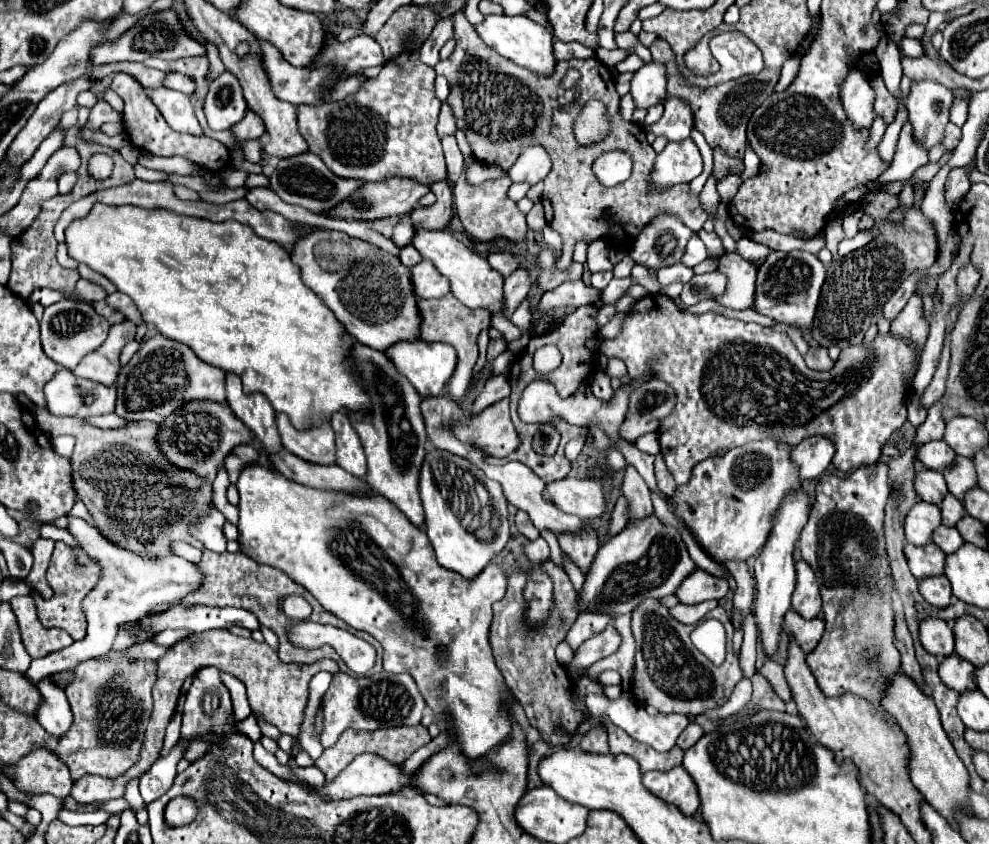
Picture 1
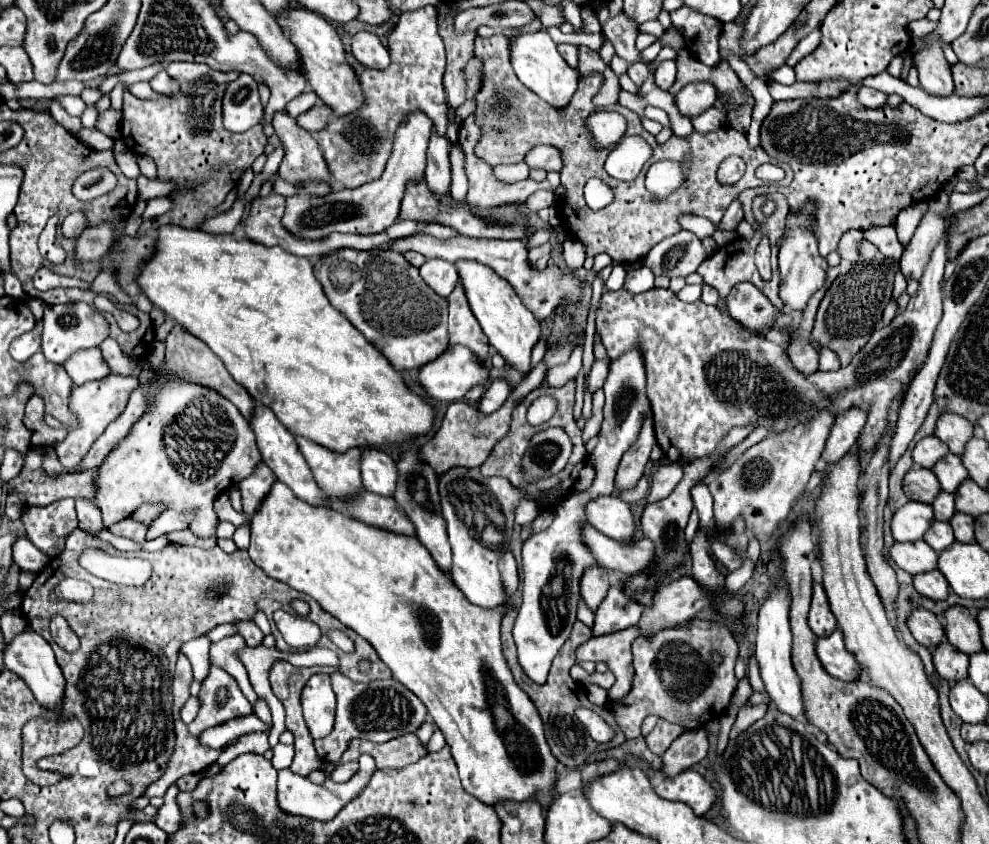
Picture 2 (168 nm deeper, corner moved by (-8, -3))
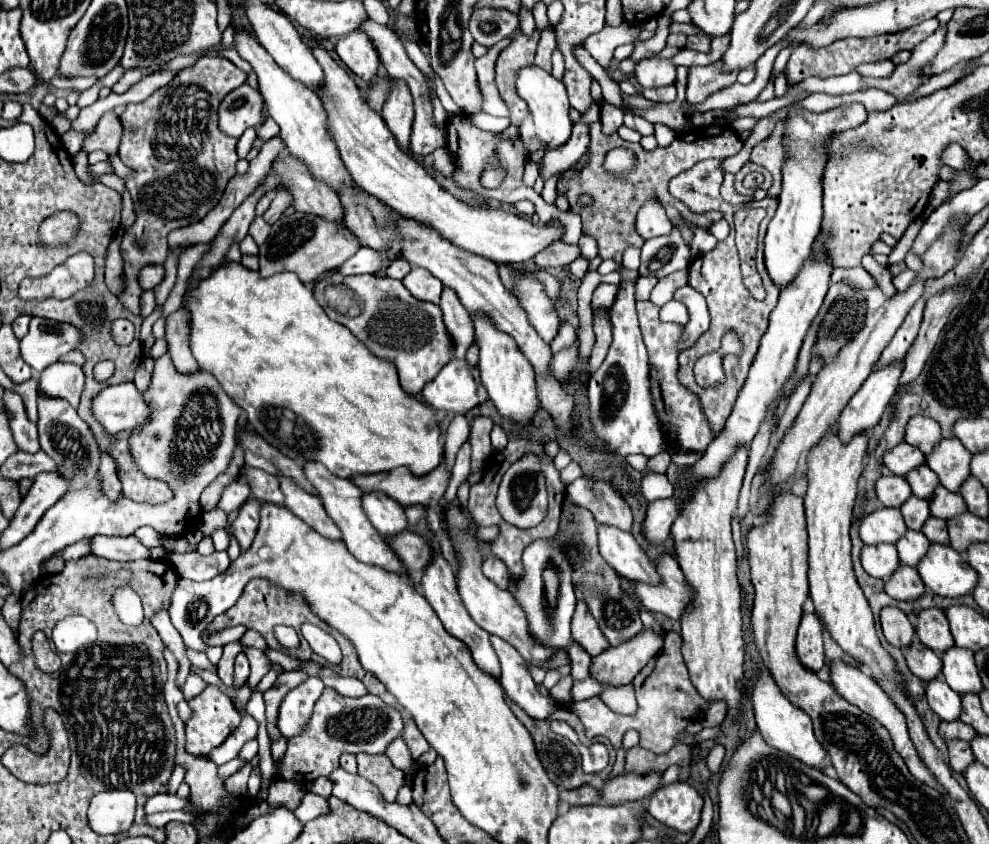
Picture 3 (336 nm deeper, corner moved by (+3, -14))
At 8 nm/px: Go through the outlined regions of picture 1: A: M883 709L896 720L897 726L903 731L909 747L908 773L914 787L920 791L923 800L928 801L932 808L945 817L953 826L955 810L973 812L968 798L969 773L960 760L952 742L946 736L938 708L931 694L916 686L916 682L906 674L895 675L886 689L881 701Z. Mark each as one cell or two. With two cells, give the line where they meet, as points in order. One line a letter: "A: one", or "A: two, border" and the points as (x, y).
A: one

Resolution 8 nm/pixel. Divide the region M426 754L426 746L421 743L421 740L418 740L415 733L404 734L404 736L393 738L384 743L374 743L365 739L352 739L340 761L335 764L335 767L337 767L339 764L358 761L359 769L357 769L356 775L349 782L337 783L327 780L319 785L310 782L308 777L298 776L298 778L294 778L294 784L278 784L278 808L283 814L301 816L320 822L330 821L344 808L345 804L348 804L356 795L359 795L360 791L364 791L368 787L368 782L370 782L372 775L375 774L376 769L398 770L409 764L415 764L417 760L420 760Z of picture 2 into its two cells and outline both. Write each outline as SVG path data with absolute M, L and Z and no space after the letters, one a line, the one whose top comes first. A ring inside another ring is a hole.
M415 733L404 734L384 743L374 743L365 739L352 739L348 749L335 767L346 762L357 761L362 754L369 754L375 760L377 770L398 770L415 764L427 754L427 748Z
M362 754L357 761L359 769L349 782L337 783L327 780L319 785L310 782L308 777L298 776L298 778L294 778L294 784L278 784L278 808L283 814L301 816L310 820L320 822L332 820L345 804L348 804L356 795L359 795L360 791L364 791L368 787L368 782L375 774L376 765L372 756Z

